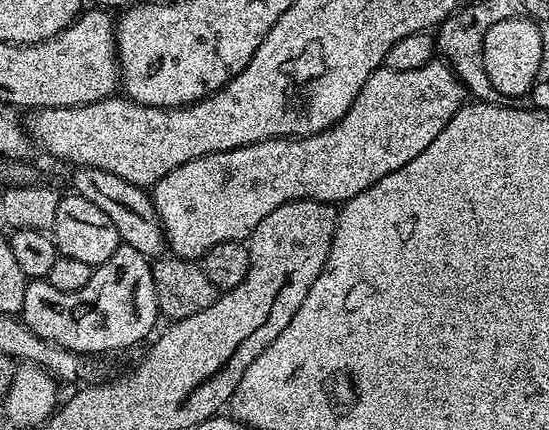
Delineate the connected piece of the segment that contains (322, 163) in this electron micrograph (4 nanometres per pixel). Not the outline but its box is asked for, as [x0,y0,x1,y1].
[151,61,467,260]

